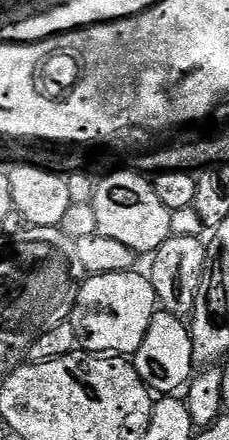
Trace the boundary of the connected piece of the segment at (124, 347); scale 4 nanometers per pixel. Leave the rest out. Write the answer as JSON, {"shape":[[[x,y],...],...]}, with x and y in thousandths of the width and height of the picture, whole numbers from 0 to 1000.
{"shape":[[[607,620],[406,623],[349,650],[328,684],[328,711],[301,727],[328,741],[367,798],[454,809],[572,809],[598,791],[616,791],[616,773],[633,773],[633,755],[651,755],[651,727],[668,727],[686,702],[686,680],[655,630],[638,620]]]}

